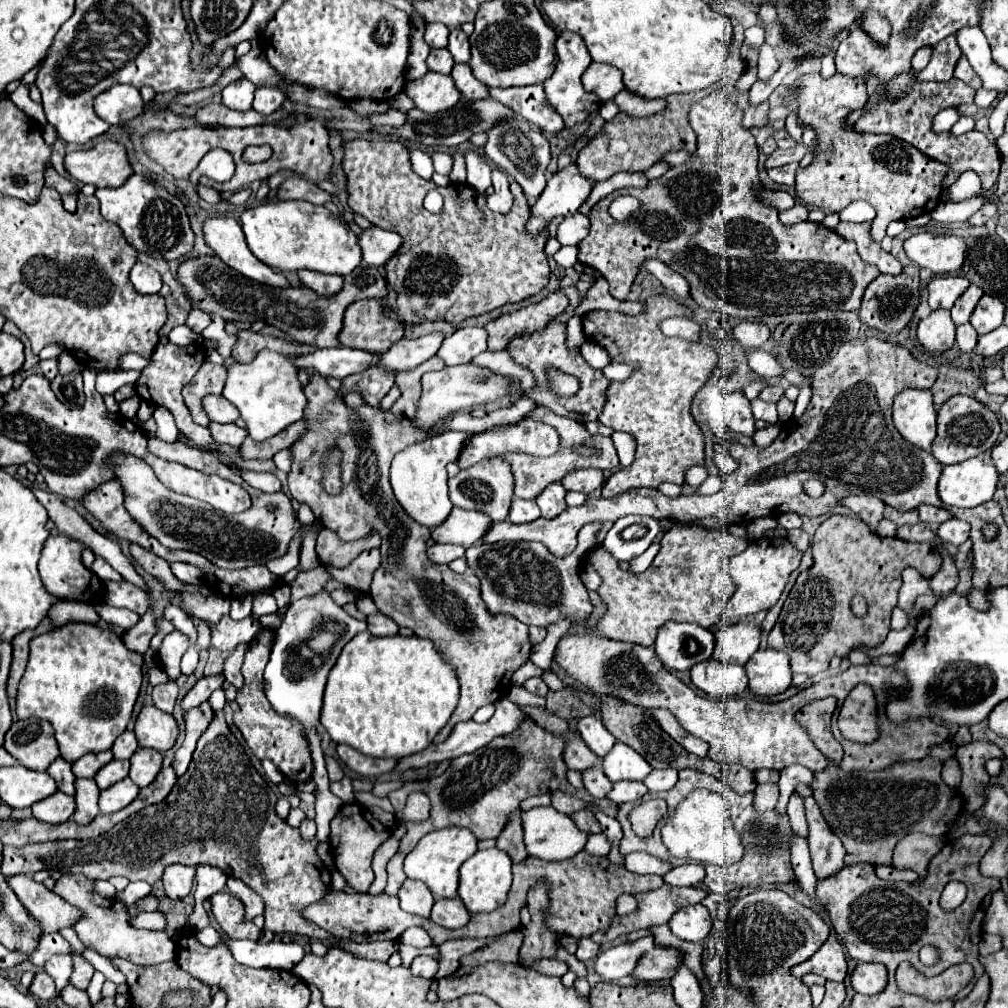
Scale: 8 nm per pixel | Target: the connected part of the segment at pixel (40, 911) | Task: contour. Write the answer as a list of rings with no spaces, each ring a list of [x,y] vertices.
[[[13,875],[9,877],[9,885],[27,911],[41,923],[43,933],[73,927],[73,923],[81,919],[81,911],[77,911],[77,907],[65,903],[65,899],[47,889],[43,883],[35,883],[29,875]]]

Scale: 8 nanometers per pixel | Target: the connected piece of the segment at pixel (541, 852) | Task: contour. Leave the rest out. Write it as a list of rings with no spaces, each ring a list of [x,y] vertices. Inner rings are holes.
[[[549,805],[549,807],[535,807],[529,811],[521,811],[521,817],[523,817],[525,845],[527,845],[529,855],[545,859],[545,861],[563,861],[585,849],[589,835],[581,831],[571,817],[559,813],[555,807]]]

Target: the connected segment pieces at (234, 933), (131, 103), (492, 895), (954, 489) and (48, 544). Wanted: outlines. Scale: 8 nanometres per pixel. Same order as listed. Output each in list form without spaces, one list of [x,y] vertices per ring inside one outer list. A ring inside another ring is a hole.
[[[217,893],[217,895],[211,897],[211,905],[213,905],[215,921],[219,923],[219,927],[223,929],[223,933],[229,939],[259,941],[261,931],[253,923],[243,923],[241,921],[241,915],[245,913],[245,907],[237,897],[233,897],[229,893]]]
[[[113,85],[111,89],[97,95],[95,113],[109,125],[125,123],[143,113],[143,99],[139,89],[129,85]]]
[[[493,847],[485,851],[477,851],[471,859],[461,865],[459,871],[459,897],[471,913],[489,913],[507,901],[507,891],[511,887],[511,867],[513,861],[505,851]]]
[[[983,457],[947,465],[939,479],[941,501],[953,507],[977,507],[993,497],[997,477],[997,469]]]
[[[49,535],[49,539],[45,541],[41,559],[39,559],[39,573],[41,573],[41,581],[45,589],[51,595],[65,599],[65,601],[81,601],[87,605],[97,605],[105,601],[105,587],[103,587],[103,581],[83,565],[81,561],[83,549],[85,547],[79,541],[73,541],[71,537]]]

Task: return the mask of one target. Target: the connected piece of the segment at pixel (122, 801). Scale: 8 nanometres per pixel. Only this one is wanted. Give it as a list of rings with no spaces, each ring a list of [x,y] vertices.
[[[127,777],[127,779],[115,783],[113,787],[101,791],[99,809],[101,809],[103,815],[121,811],[121,809],[125,809],[129,803],[133,803],[133,799],[137,799],[137,795],[139,795],[139,787]]]

